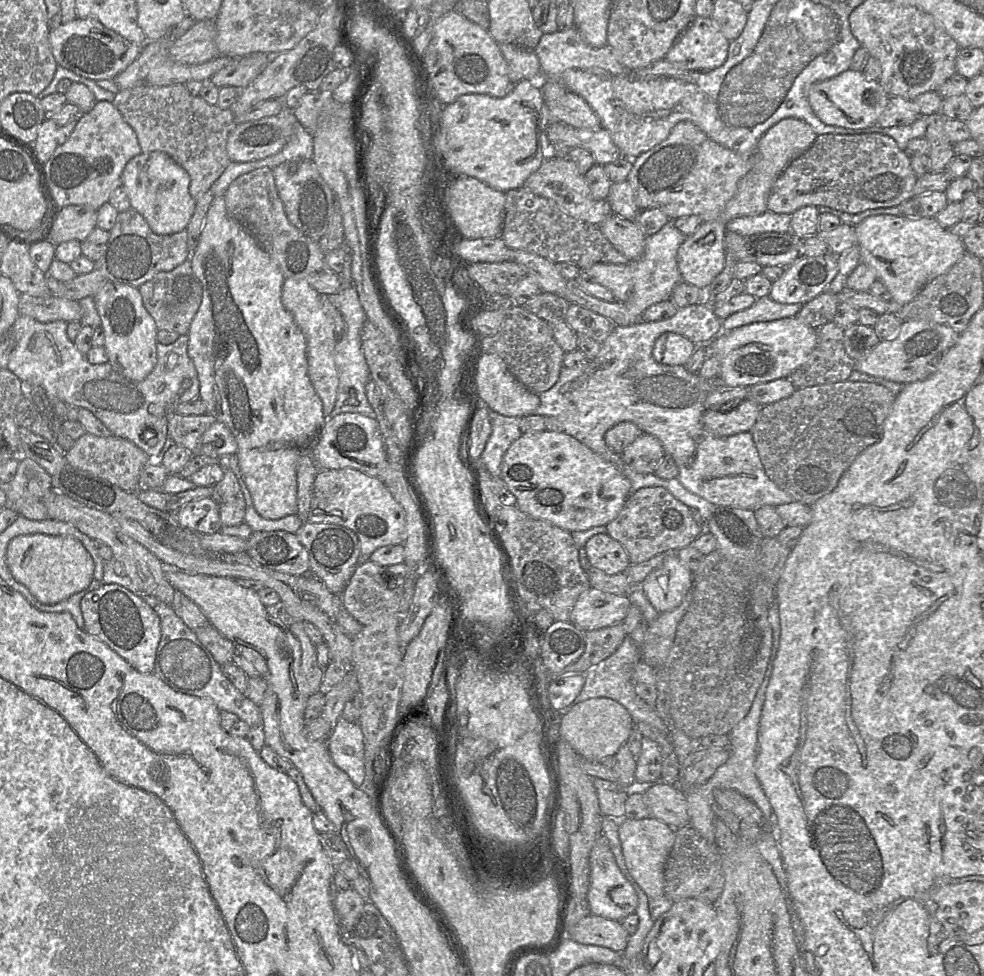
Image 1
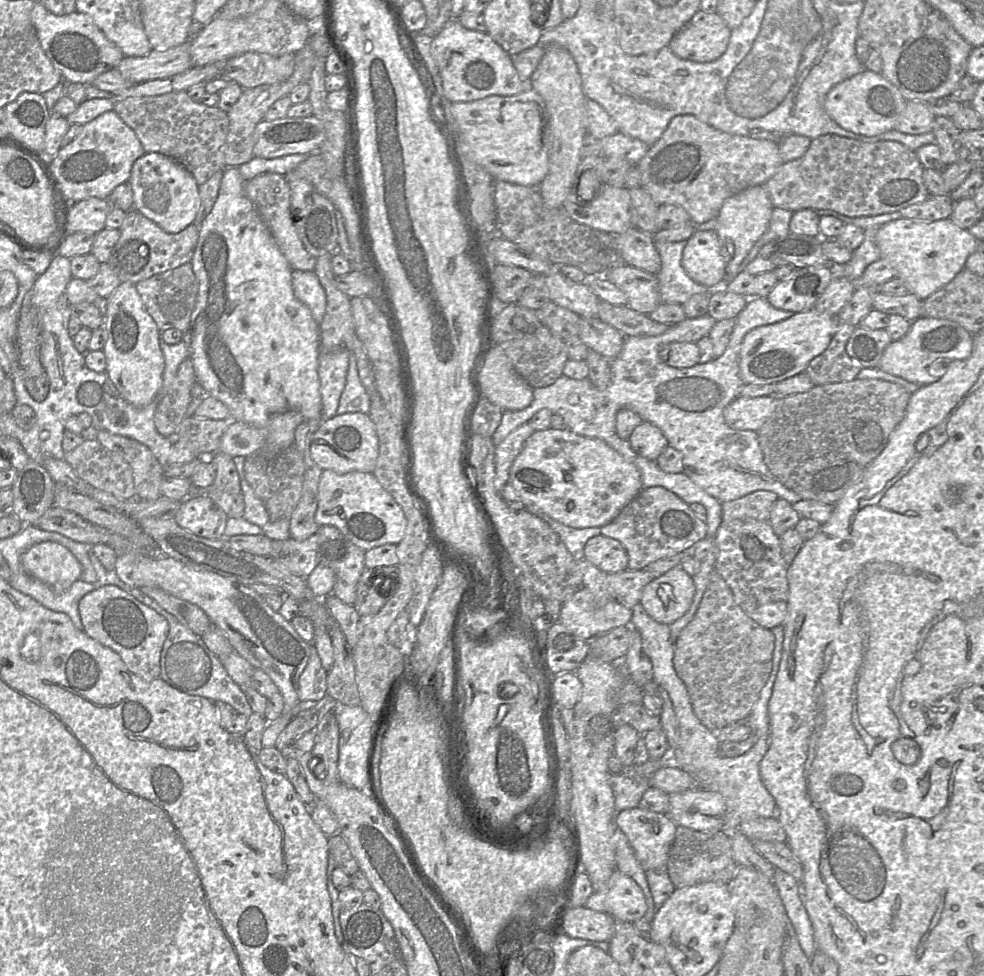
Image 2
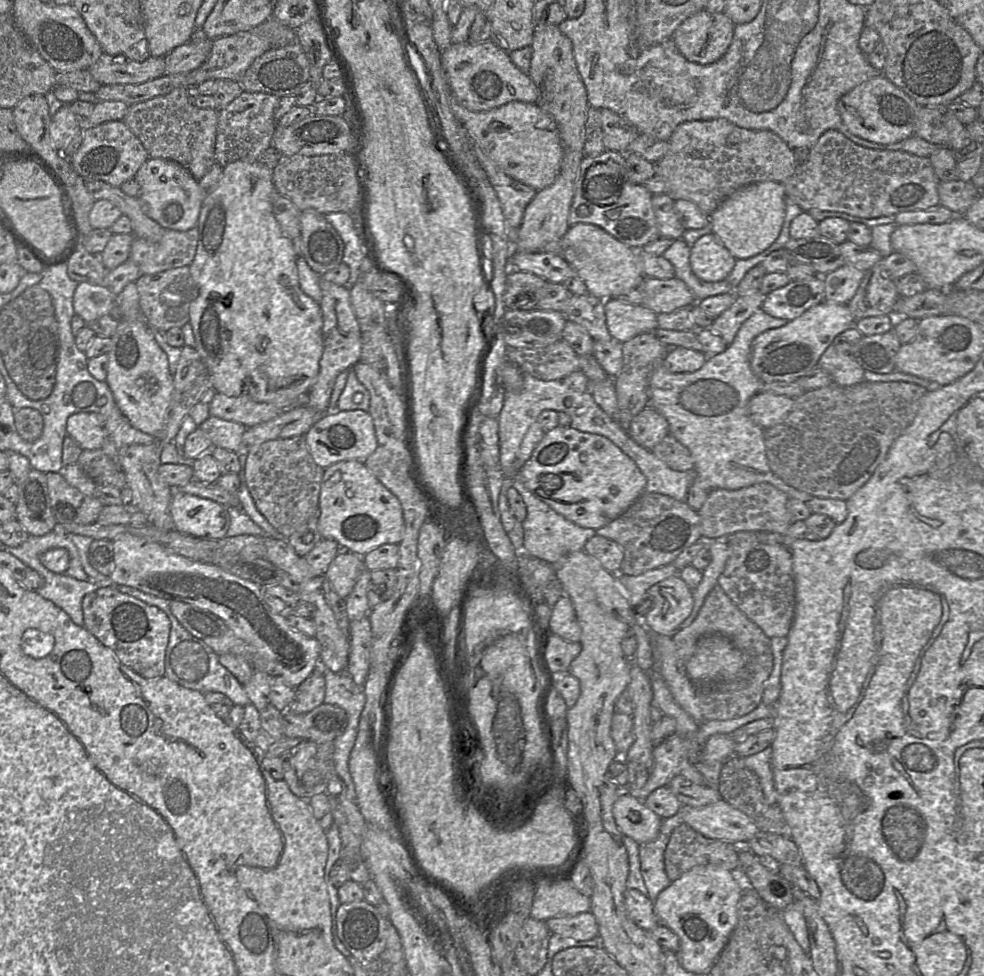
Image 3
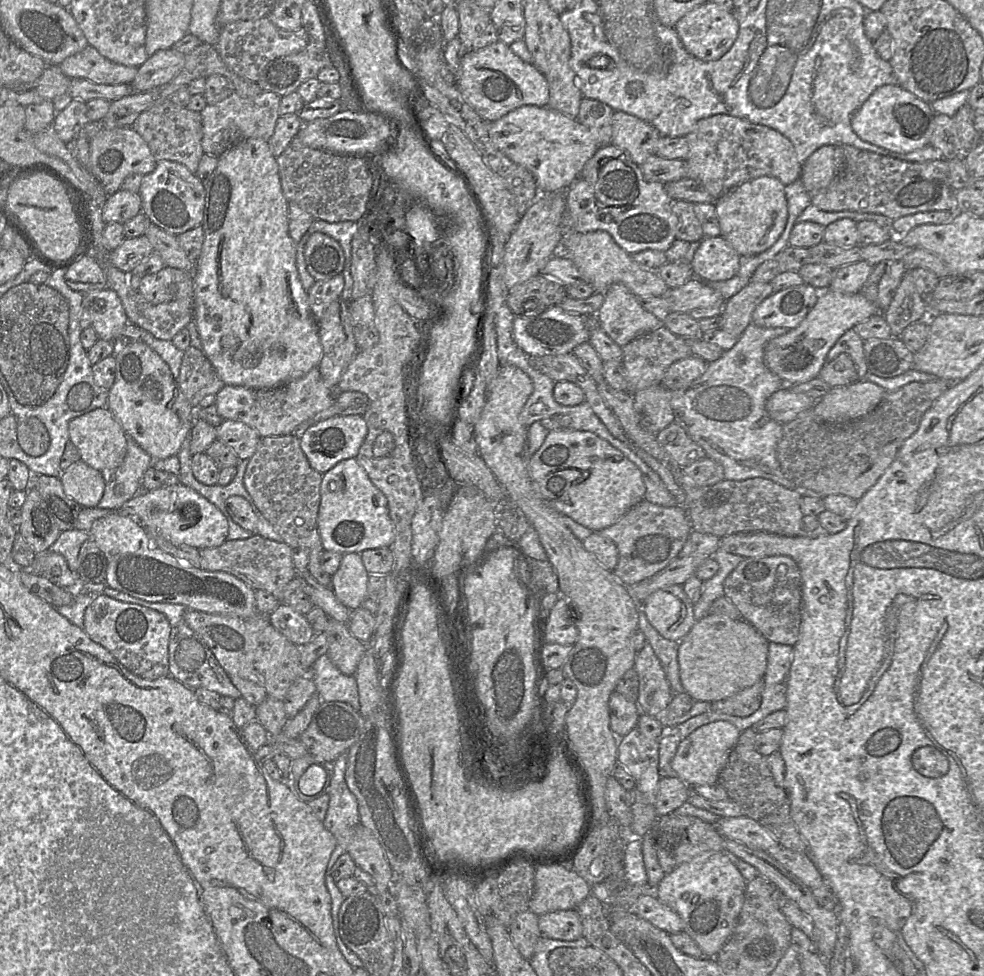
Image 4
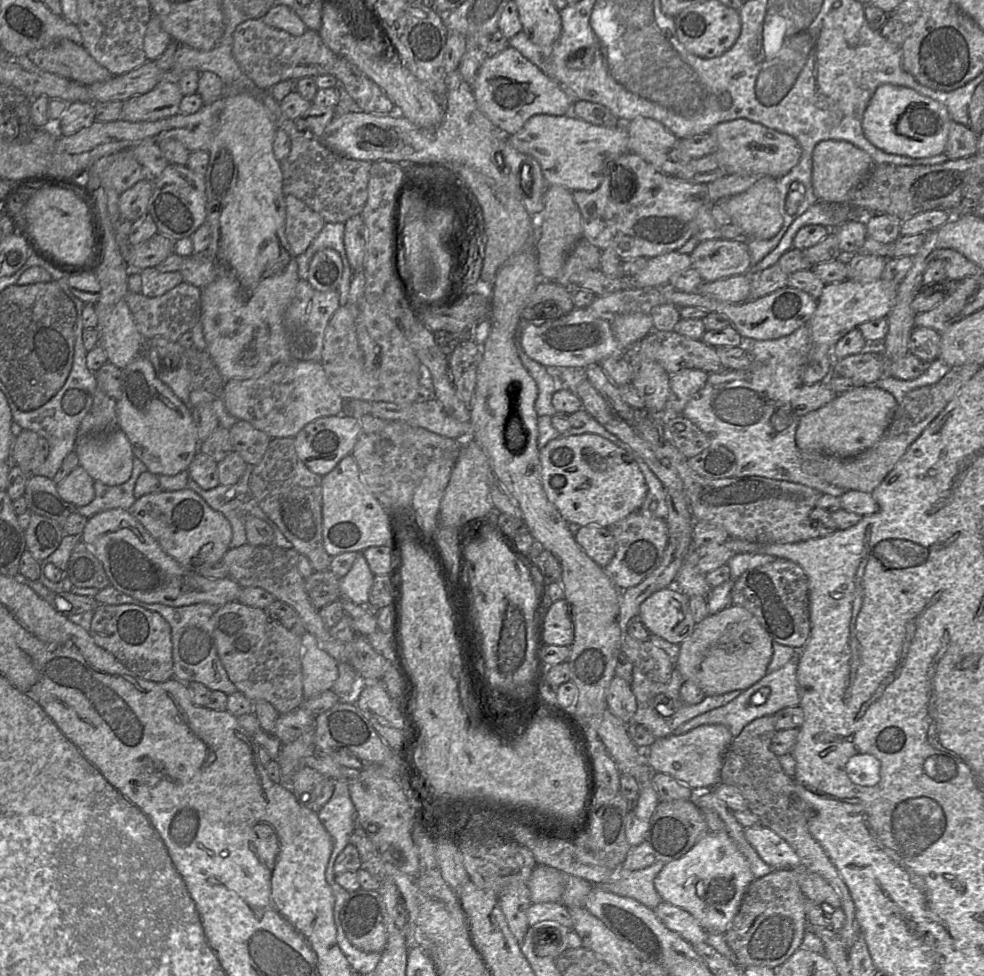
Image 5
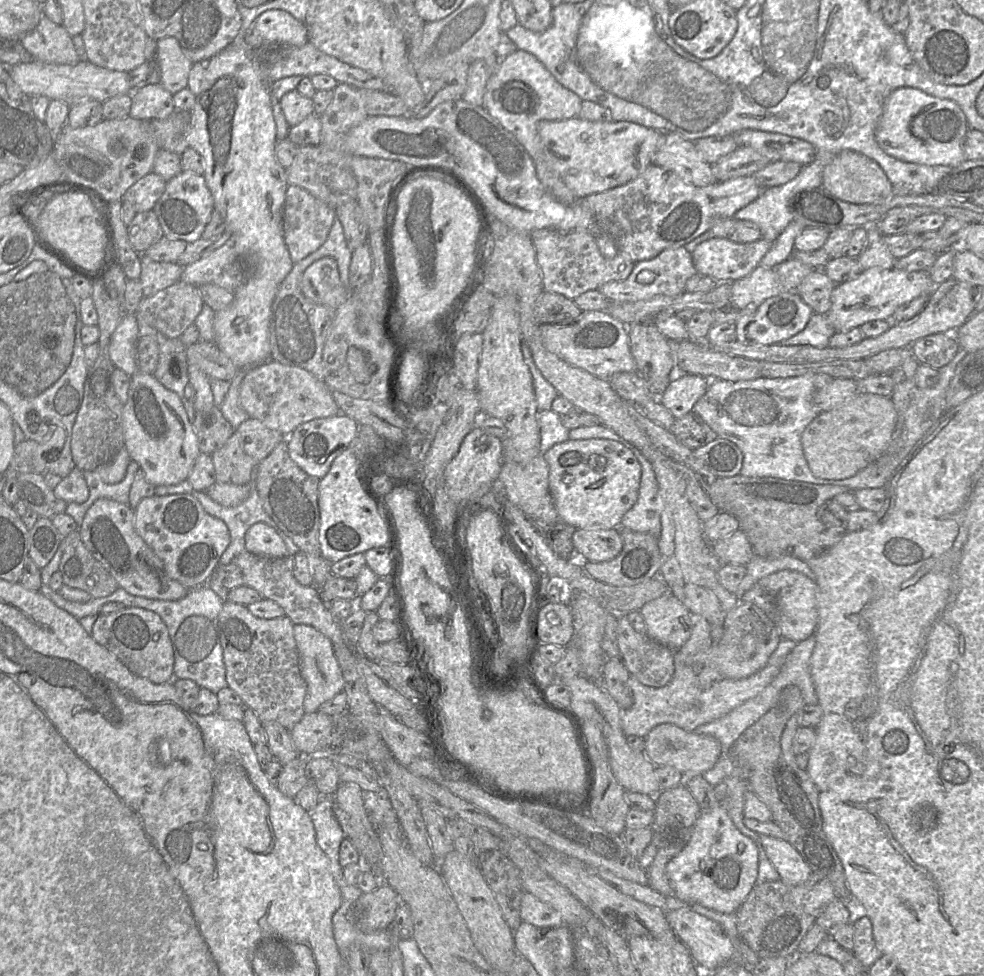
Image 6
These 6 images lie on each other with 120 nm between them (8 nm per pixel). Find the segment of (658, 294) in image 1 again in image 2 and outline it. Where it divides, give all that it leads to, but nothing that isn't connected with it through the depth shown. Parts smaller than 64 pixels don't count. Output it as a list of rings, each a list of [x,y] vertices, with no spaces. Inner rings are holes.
[[[687,241],[654,242],[661,258],[661,268],[656,274],[662,303],[682,305],[691,296],[710,290],[693,281],[682,266],[682,253]]]

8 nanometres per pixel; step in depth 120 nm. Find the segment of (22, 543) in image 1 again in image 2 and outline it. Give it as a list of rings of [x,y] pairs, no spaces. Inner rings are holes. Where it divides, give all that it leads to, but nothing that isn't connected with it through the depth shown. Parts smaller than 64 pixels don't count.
[[[57,542],[33,545],[22,555],[25,571],[55,590],[66,590],[80,580],[82,566],[74,554]]]

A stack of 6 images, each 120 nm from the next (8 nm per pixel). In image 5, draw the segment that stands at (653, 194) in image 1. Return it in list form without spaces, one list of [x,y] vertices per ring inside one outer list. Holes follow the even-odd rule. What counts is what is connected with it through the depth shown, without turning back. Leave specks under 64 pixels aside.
[[[744,118],[721,122],[708,133],[714,136],[717,144],[713,154],[728,174],[758,174],[778,179],[796,166],[801,157],[801,147],[794,137]]]

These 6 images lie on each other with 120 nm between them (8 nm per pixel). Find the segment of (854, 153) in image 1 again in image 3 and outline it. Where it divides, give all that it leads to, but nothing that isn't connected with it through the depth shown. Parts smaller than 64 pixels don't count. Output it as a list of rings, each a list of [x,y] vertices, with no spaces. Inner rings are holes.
[[[828,130],[810,148],[808,157],[797,164],[783,186],[785,196],[803,211],[819,209],[879,218],[937,207],[939,183],[929,157],[866,148],[836,130]]]

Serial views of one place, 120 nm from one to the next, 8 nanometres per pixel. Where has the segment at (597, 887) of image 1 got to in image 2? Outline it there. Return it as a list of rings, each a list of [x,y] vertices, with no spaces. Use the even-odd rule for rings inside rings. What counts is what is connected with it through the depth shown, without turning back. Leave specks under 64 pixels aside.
[[[617,869],[610,876],[605,890],[594,891],[583,906],[604,912],[616,921],[629,923],[643,918],[648,907],[640,887]]]

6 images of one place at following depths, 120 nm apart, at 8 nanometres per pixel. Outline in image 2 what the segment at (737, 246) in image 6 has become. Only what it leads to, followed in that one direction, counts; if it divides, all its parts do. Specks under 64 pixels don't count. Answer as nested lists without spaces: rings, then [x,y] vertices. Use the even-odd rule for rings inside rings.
[[[694,231],[683,250],[682,266],[693,281],[710,291],[722,287],[726,265],[715,231]]]

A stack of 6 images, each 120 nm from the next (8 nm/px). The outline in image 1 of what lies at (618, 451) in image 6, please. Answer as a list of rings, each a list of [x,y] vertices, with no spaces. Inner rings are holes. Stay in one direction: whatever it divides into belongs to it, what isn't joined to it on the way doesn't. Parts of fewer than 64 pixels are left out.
[[[544,430],[524,433],[505,452],[500,478],[517,499],[516,506],[529,516],[548,521],[569,532],[586,531],[614,520],[632,493],[630,481],[609,461],[569,434]]]

